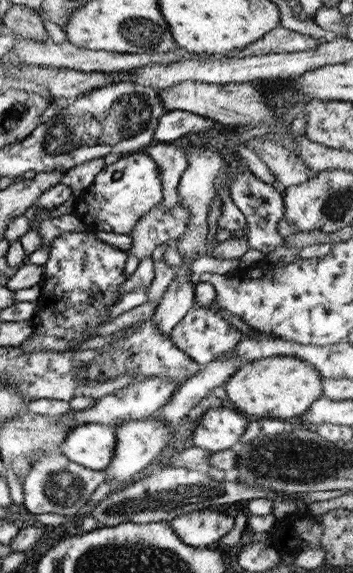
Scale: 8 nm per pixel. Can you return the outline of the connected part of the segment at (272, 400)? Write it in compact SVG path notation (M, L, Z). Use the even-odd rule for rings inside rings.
M269 356L244 362L223 384L226 400L247 416L294 421L320 395L321 377L305 360L293 356Z

